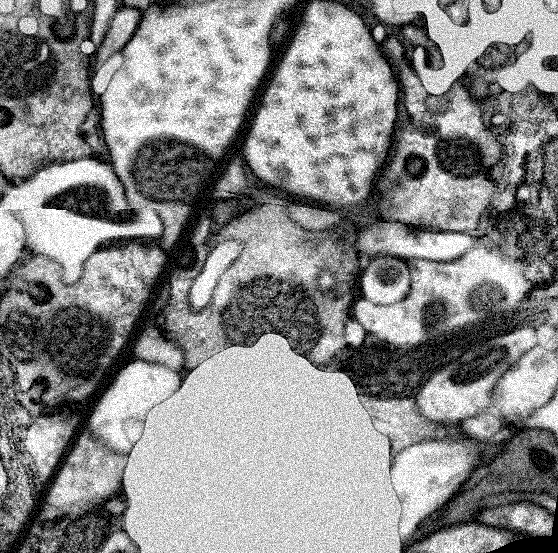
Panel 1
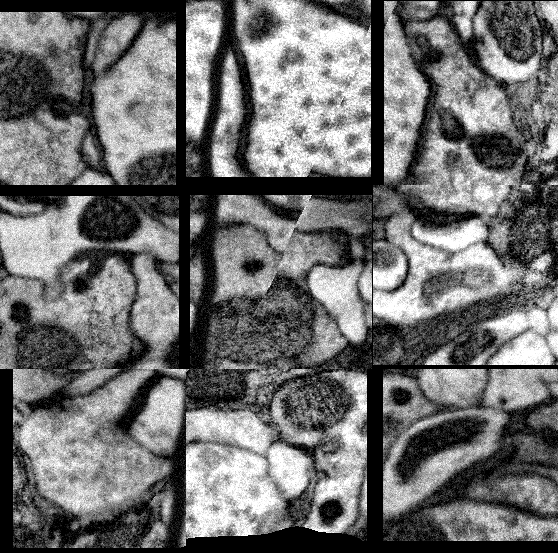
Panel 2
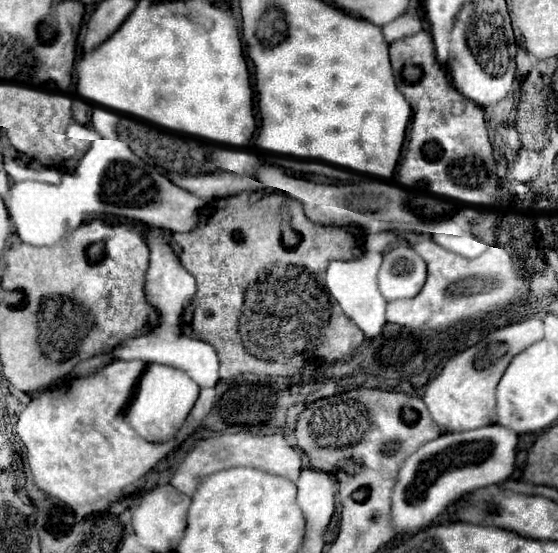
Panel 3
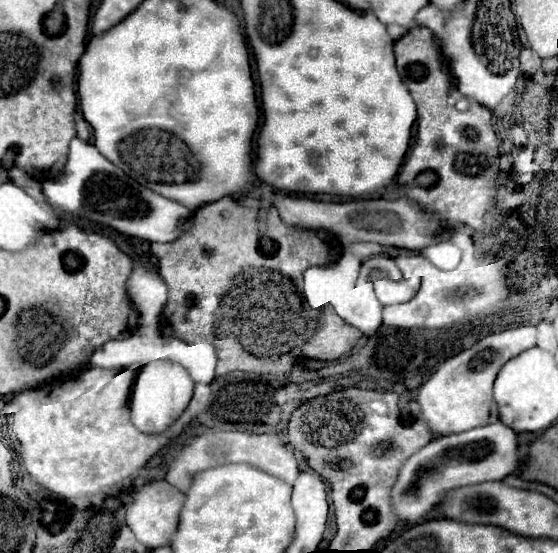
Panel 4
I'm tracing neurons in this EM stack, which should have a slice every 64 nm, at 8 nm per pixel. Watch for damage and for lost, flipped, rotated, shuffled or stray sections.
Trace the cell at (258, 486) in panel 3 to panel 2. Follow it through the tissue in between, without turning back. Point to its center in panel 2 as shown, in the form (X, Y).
(216, 509)

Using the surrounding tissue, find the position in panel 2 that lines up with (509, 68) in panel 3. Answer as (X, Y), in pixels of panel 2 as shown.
(532, 52)

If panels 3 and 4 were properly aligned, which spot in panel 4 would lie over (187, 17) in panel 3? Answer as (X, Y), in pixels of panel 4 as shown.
(193, 10)

